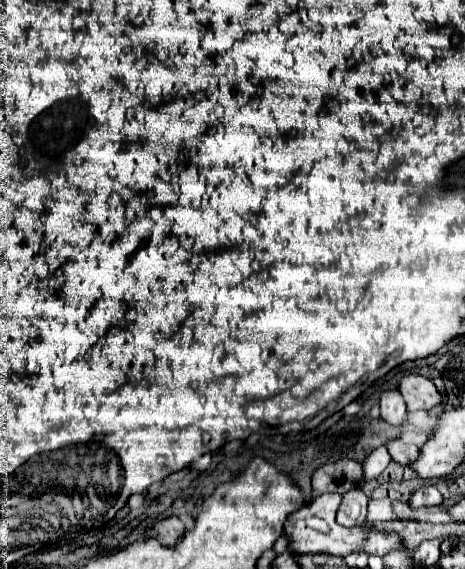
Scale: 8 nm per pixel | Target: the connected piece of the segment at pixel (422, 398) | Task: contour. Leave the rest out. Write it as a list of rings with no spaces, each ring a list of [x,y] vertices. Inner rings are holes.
[[[405,372],[399,380],[399,392],[403,394],[407,402],[407,410],[431,410],[441,402],[441,396],[435,388],[435,384],[415,372]]]

